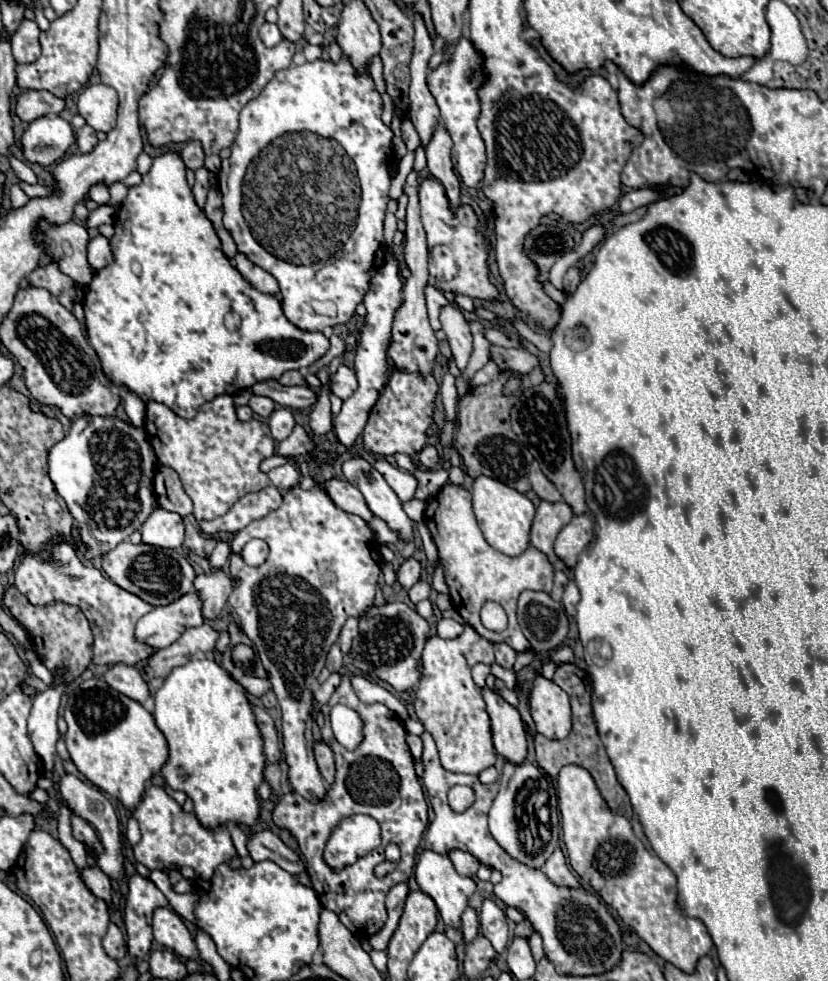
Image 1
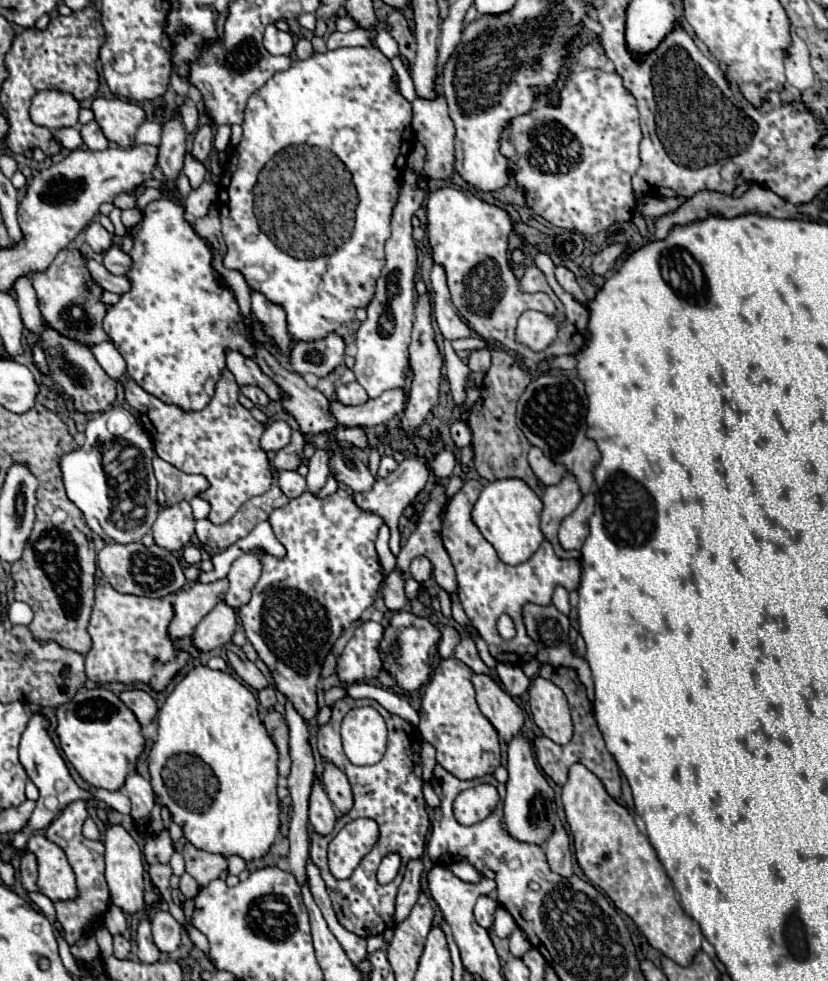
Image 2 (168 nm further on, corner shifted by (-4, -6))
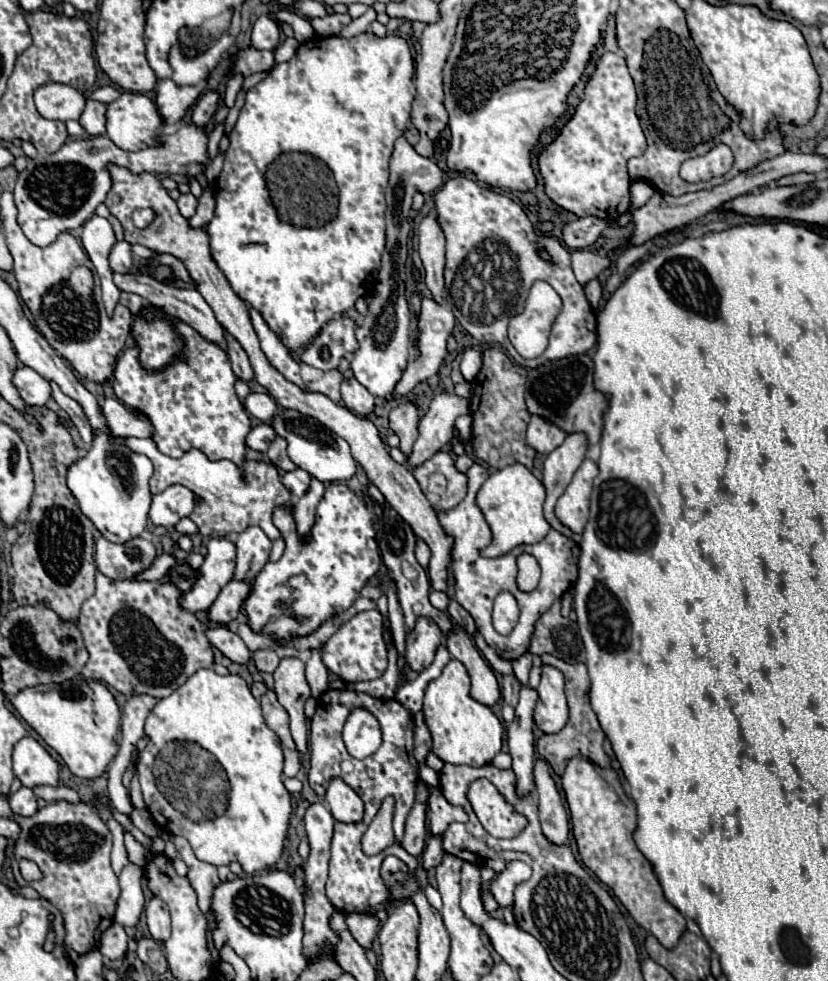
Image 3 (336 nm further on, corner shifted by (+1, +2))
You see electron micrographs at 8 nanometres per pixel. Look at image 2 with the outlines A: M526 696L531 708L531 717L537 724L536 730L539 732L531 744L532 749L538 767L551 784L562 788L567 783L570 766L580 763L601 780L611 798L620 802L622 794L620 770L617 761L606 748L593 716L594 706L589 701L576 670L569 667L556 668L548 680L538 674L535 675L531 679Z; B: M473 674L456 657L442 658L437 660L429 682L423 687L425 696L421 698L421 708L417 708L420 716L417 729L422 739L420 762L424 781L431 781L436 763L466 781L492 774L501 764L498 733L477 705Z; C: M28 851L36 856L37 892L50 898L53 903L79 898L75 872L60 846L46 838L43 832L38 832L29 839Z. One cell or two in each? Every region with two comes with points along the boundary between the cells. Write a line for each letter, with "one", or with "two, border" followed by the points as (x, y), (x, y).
A: two, border (550, 678), (566, 698), (573, 733), (564, 744), (557, 744), (539, 734)
B: two, border (422, 741), (427, 741), (434, 748), (436, 762)
C: one

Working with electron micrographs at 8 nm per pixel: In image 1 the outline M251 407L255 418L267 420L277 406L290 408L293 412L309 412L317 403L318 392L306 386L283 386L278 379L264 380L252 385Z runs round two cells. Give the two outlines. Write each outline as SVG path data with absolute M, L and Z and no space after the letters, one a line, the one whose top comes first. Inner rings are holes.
M278 379L264 380L252 385L256 396L271 398L277 406L290 408L293 412L309 412L317 403L318 392L306 386L283 386Z
M256 394L251 395L248 406L251 407L255 418L267 420L268 416L273 413L273 409L276 409L277 405L271 398L266 398L265 396L256 396Z

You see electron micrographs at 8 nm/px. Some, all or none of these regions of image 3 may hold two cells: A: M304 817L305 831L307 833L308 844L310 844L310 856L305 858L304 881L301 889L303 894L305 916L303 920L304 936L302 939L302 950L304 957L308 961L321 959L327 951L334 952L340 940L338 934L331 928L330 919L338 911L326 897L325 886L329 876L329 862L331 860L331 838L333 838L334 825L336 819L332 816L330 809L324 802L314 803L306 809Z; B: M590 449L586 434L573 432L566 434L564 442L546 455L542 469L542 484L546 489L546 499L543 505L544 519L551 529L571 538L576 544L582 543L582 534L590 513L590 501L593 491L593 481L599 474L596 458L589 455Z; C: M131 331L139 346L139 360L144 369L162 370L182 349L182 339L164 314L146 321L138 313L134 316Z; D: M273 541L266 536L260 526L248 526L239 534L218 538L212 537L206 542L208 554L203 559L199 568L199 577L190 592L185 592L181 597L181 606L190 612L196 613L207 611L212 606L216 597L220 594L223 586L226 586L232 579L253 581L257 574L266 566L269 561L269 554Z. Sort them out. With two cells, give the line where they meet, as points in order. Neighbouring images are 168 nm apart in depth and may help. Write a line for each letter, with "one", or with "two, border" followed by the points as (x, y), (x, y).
A: one
B: two, border (588, 454), (573, 473), (554, 506), (555, 515), (574, 532), (581, 535)
C: one
D: two, border (233, 537), (236, 550), (234, 578)

